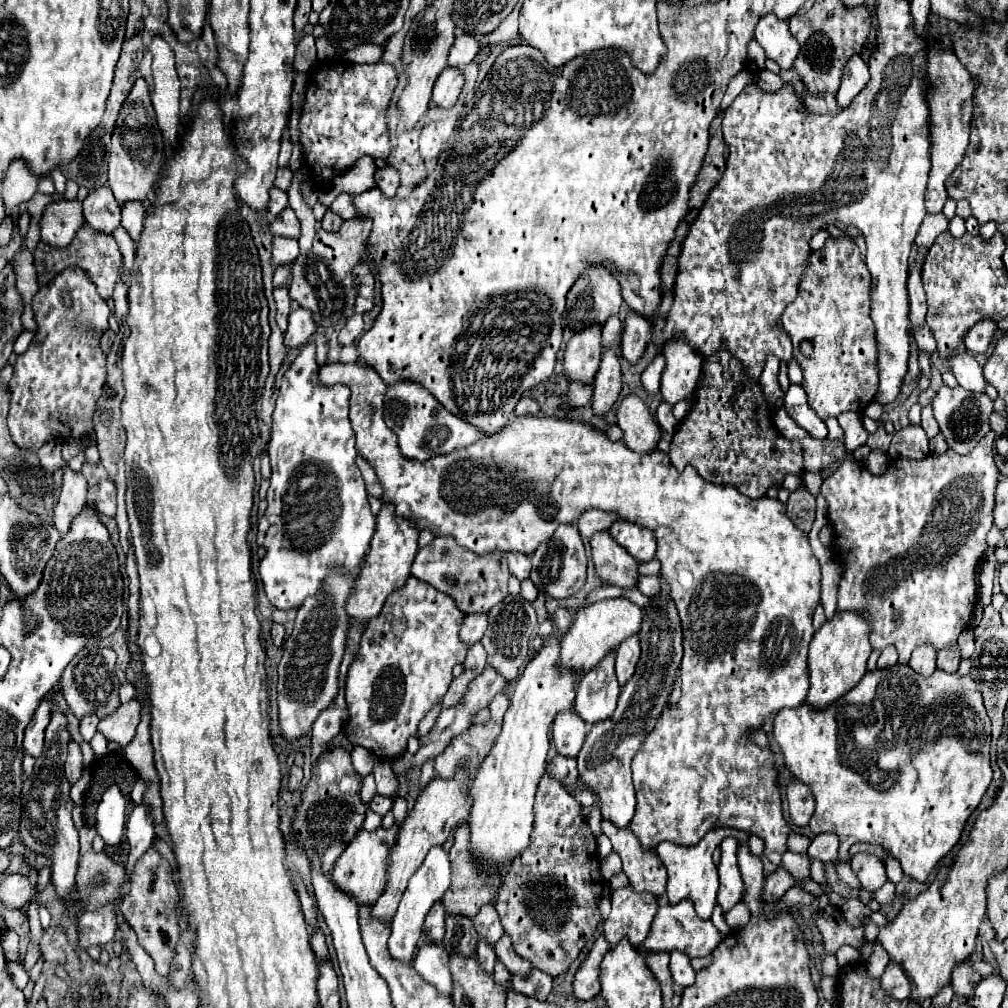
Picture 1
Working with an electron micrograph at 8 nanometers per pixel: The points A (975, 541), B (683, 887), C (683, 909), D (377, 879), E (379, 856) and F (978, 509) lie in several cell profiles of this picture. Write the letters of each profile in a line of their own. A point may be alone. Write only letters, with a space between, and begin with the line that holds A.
A F
B
C
D E

